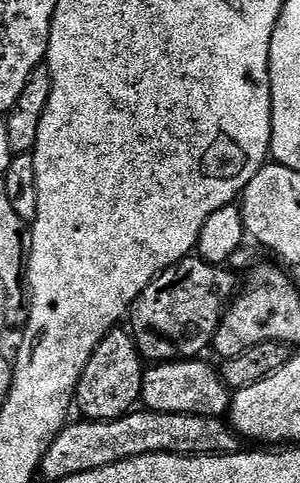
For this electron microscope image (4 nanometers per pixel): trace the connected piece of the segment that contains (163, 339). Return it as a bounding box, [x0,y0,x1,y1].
[130,255,237,363]

